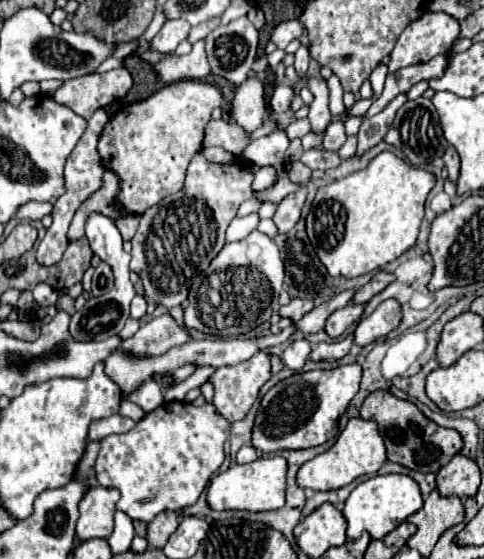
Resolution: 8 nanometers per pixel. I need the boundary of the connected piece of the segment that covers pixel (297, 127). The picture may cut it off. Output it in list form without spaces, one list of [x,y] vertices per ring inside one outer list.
[[[299,119],[299,121],[293,121],[291,125],[287,125],[285,131],[287,131],[289,139],[305,137],[305,135],[311,131],[311,123],[309,123],[309,119]]]

